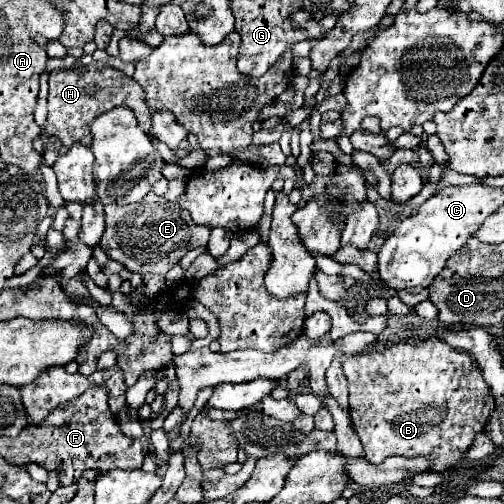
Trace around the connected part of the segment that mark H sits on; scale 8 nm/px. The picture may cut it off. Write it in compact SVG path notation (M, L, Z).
M101 67L101 69L69 69L69 71L51 71L49 73L49 117L45 123L45 135L55 135L61 139L61 143L67 147L71 141L83 141L85 145L91 143L91 121L113 109L113 107L129 107L133 109L139 127L143 131L151 129L151 115L147 109L147 103L143 101L143 89L139 89L139 83L127 77L125 73L113 69L113 67Z

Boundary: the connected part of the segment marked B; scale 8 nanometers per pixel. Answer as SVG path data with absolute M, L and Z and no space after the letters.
M435 335L417 345L395 343L381 353L373 351L353 355L345 359L343 373L349 389L349 413L363 443L365 457L371 463L381 463L389 455L427 457L431 461L429 471L447 471L459 463L473 443L473 437L483 431L495 411L495 401L471 355L467 351L453 349Z

